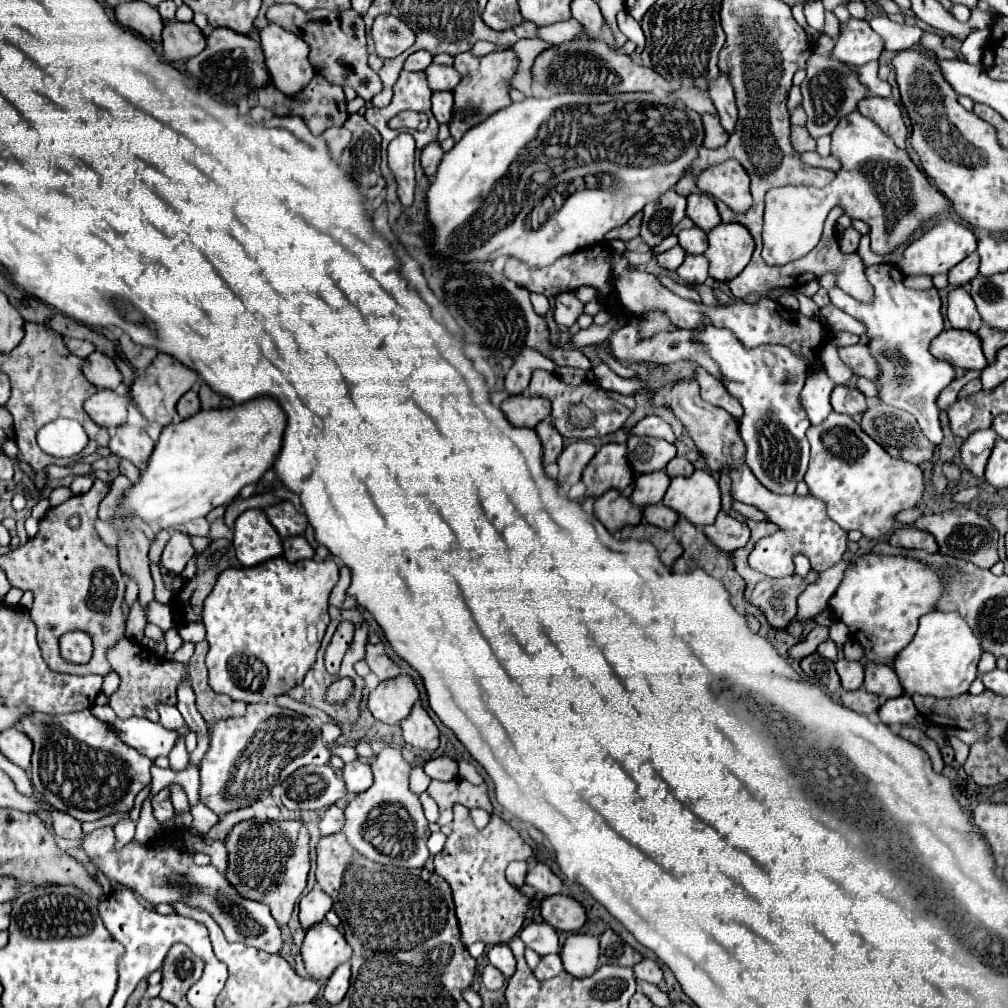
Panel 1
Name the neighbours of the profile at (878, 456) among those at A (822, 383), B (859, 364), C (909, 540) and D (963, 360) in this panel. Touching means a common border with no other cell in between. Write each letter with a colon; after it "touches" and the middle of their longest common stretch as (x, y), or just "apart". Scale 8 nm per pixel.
A: touches (823, 419)
B: apart
C: touches (891, 531)
D: apart

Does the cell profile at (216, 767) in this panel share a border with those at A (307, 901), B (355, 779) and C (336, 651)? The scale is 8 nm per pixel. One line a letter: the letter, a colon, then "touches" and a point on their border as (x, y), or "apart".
A: apart
B: touches (347, 762)
C: apart

